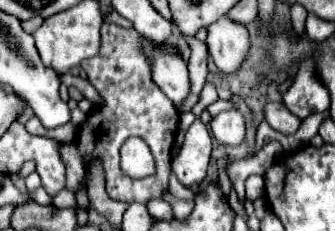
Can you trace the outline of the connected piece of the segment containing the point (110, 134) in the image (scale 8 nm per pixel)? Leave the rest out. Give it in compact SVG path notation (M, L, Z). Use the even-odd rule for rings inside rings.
M114 23L102 25L102 49L96 57L82 61L90 83L94 83L102 103L94 107L78 129L76 147L82 155L84 167L100 161L106 175L106 191L110 199L124 203L148 203L150 199L162 199L170 179L170 149L178 127L178 109L164 97L158 85L152 85L152 69L148 69L148 57L144 57L144 41L136 29L124 29ZM138 135L142 137L152 155L156 157L156 173L144 179L130 179L120 171L120 141Z

